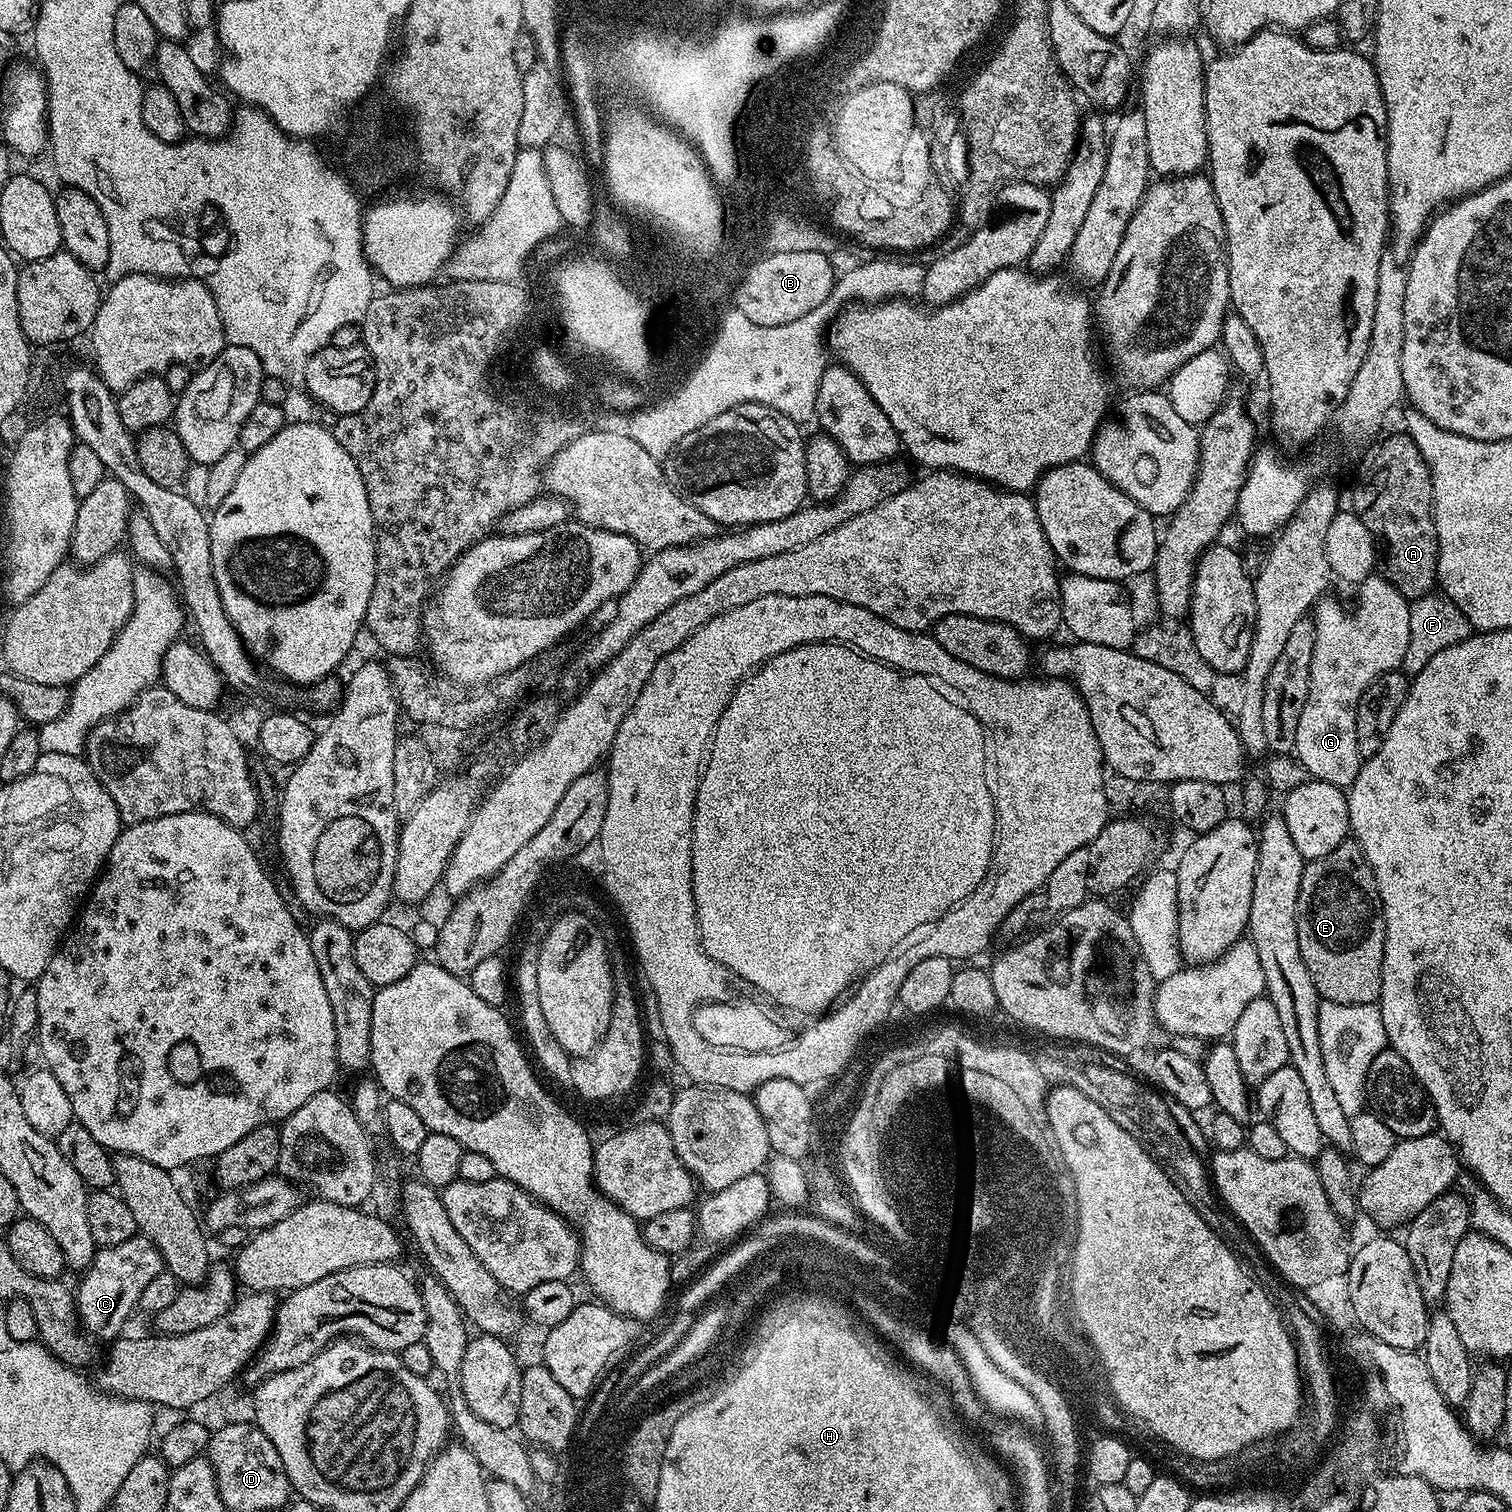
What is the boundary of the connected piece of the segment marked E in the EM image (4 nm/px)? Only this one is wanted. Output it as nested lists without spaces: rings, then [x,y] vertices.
[[[1344,840],[1330,854],[1317,860],[1305,863],[1302,874],[1302,886],[1298,886],[1298,910],[1296,911],[1296,925],[1298,926],[1298,950],[1302,950],[1302,962],[1306,962],[1306,970],[1310,970],[1310,978],[1314,982],[1321,1001],[1329,1000],[1339,1004],[1375,1004],[1380,999],[1382,990],[1382,954],[1384,953],[1384,913],[1380,906],[1380,895],[1374,874],[1362,854],[1362,850],[1355,840]]]

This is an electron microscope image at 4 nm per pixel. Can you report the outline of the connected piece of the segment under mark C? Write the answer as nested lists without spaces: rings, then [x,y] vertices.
[[[143,1234],[130,1237],[113,1248],[100,1248],[93,1255],[91,1264],[83,1269],[80,1285],[75,1285],[76,1310],[83,1331],[89,1337],[121,1335],[124,1323],[137,1311],[142,1290],[153,1278],[165,1271],[164,1259],[151,1240]]]

